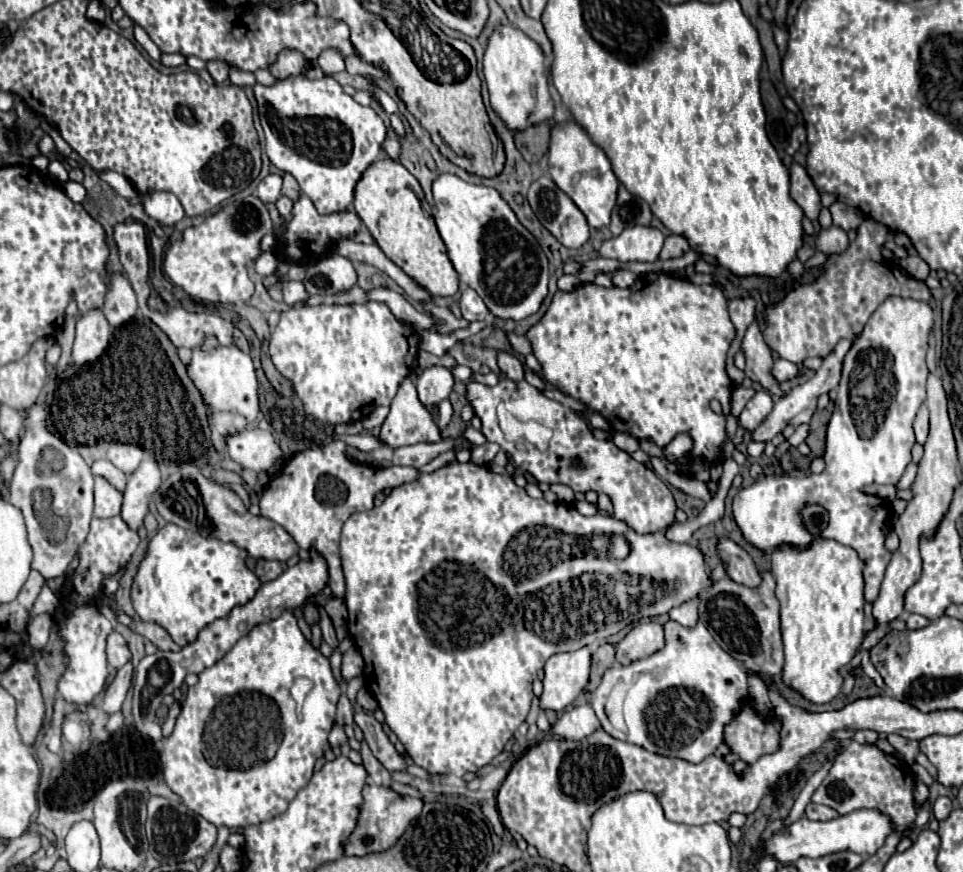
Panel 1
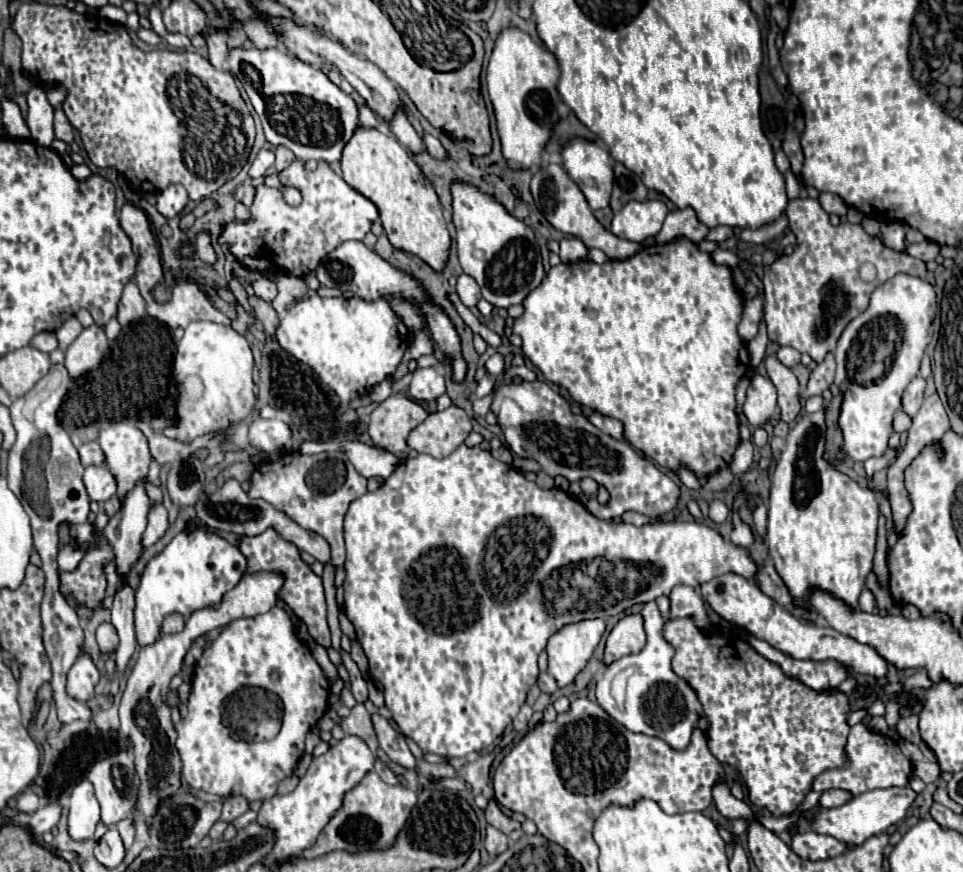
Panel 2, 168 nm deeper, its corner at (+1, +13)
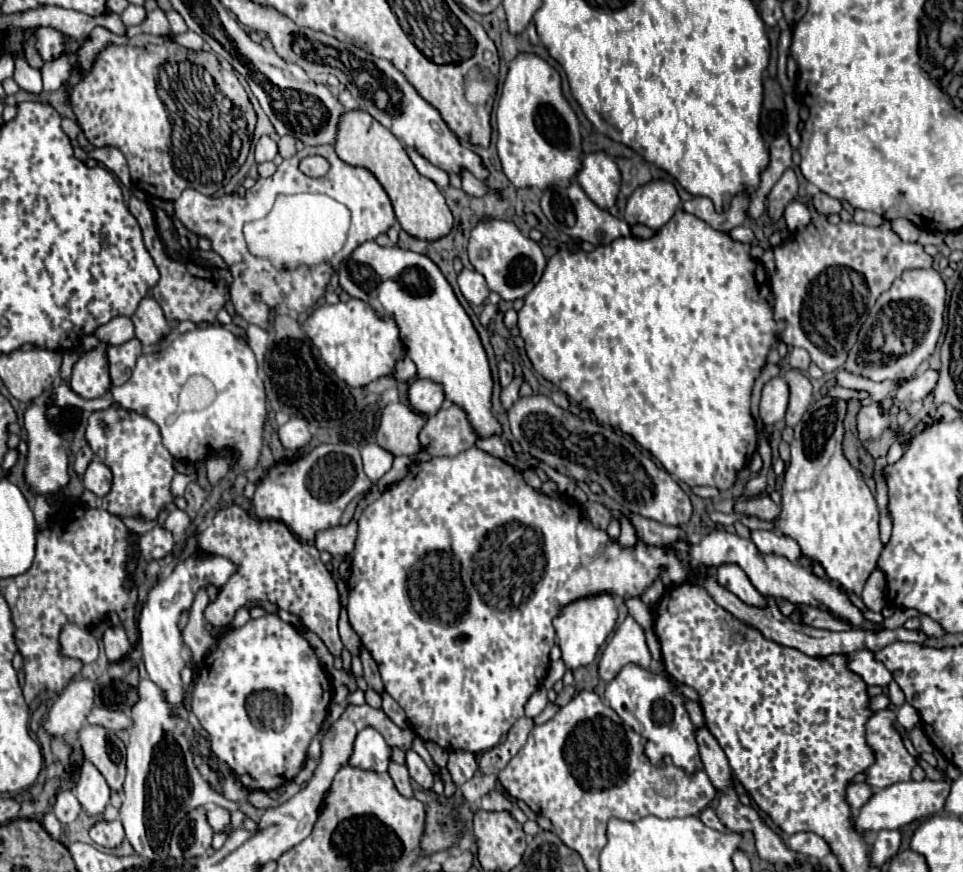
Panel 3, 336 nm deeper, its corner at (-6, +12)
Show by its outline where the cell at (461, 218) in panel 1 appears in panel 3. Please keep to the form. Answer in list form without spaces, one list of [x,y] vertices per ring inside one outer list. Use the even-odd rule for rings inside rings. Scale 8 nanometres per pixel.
[[[491,217],[475,225],[475,229],[471,231],[467,253],[471,265],[485,277],[487,287],[499,293],[503,301],[523,299],[539,283],[547,265],[541,247],[533,239],[523,235],[513,221],[491,219]]]

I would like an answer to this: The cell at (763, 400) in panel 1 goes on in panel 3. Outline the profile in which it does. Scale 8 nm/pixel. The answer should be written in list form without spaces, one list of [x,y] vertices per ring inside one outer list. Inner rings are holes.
[[[773,377],[763,387],[761,403],[759,403],[759,415],[765,425],[773,425],[785,417],[789,401],[789,387],[783,377]]]

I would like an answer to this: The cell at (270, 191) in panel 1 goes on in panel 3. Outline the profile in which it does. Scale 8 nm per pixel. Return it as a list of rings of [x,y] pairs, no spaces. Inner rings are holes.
[[[261,137],[257,147],[255,147],[255,159],[257,159],[257,163],[273,161],[275,155],[277,155],[277,143],[271,141],[269,137]]]

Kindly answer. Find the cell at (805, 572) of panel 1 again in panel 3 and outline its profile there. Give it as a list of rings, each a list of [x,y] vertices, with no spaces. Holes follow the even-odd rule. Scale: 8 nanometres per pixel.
[[[823,397],[809,405],[791,441],[791,461],[781,485],[777,529],[795,539],[801,555],[819,563],[827,577],[843,589],[861,595],[883,549],[879,541],[879,509],[861,473],[843,457],[843,417],[847,403]]]

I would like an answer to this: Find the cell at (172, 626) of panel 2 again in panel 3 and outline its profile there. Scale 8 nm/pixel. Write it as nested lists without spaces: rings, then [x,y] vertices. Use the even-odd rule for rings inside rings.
[[[199,591],[195,595],[193,607],[189,609],[189,621],[185,625],[183,633],[183,643],[191,649],[195,663],[201,663],[205,659],[205,655],[209,655],[209,651],[215,647],[215,637],[209,635],[209,631],[205,629],[205,609],[207,609],[209,597],[207,591]]]

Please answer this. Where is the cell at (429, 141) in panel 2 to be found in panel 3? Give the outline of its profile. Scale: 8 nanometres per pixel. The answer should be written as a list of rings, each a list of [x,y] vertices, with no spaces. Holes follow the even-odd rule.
[[[461,169],[461,181],[463,181],[463,189],[469,195],[483,195],[485,193],[485,185],[473,173],[469,173],[467,169]]]

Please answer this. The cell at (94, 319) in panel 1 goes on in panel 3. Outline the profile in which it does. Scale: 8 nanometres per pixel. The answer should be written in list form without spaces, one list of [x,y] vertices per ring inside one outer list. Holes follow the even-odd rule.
[[[99,343],[95,349],[77,349],[79,361],[73,365],[69,387],[83,399],[97,399],[111,389],[107,343]]]

